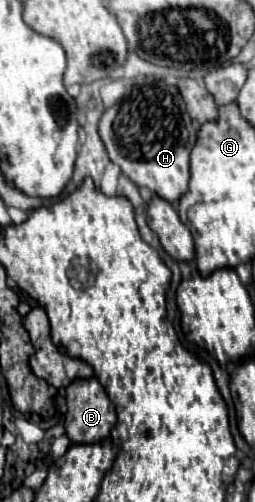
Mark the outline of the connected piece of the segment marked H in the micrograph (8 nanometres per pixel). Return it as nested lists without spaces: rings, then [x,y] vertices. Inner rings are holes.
[[[154,79],[128,83],[122,99],[104,111],[98,131],[110,161],[120,165],[122,173],[138,187],[150,189],[168,203],[178,203],[188,191],[190,153],[196,145],[198,131],[176,87]]]

